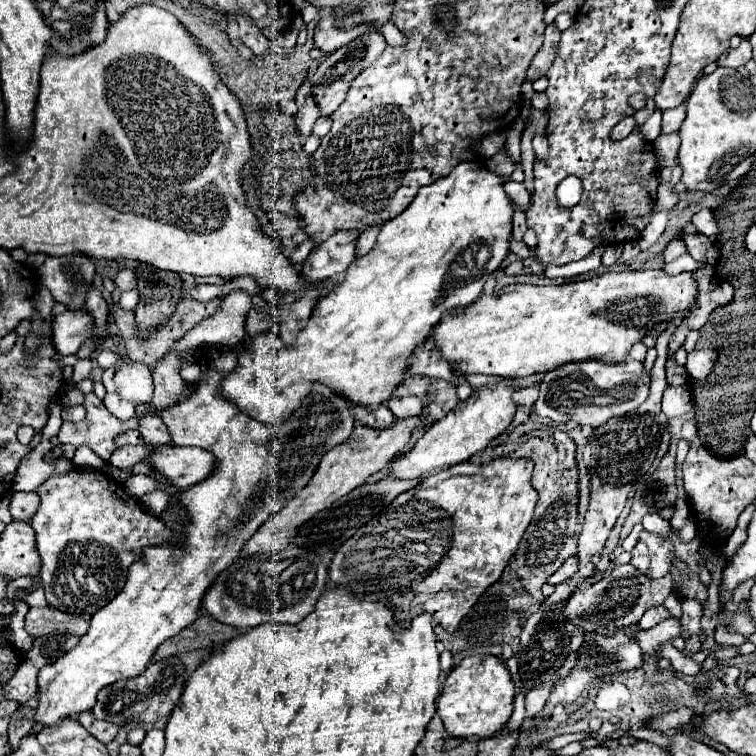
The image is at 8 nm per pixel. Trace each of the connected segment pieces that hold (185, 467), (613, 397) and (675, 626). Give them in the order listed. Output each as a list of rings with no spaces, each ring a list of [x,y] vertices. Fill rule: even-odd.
[[[165,446],[161,450],[153,450],[149,456],[151,466],[165,480],[169,480],[175,488],[187,490],[195,482],[201,482],[213,474],[215,456],[203,448],[177,448]]]
[[[629,360],[617,366],[607,366],[607,362],[571,362],[569,366],[559,366],[543,376],[539,386],[539,398],[533,404],[533,412],[537,416],[549,418],[553,422],[575,422],[579,426],[601,426],[601,422],[611,416],[627,414],[635,410],[641,402],[645,402],[649,394],[649,374],[643,372],[643,364]]]
[[[665,618],[665,620],[661,620],[657,626],[645,630],[645,634],[651,634],[651,640],[649,640],[647,644],[659,646],[659,644],[671,640],[673,636],[681,636],[681,624],[679,624],[679,620],[675,620],[675,618]]]

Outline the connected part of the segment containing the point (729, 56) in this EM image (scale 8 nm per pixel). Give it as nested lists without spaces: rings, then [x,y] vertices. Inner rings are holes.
[[[741,40],[741,44],[737,48],[731,48],[723,56],[717,58],[717,66],[723,66],[723,68],[739,68],[747,60],[751,60],[751,46],[749,46],[749,40]]]

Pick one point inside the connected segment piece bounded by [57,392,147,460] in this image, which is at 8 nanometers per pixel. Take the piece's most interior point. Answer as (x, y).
(97, 431)

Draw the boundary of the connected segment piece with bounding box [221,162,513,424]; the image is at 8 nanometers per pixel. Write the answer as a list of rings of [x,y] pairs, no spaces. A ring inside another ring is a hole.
[[[463,162],[459,166],[453,168],[453,172],[441,180],[437,180],[435,184],[429,184],[425,188],[419,188],[419,194],[415,196],[415,202],[411,202],[411,206],[401,212],[397,218],[385,222],[381,226],[381,232],[377,236],[377,244],[375,248],[363,256],[363,258],[357,258],[347,270],[345,270],[345,276],[343,276],[343,282],[341,284],[335,284],[327,296],[323,296],[305,328],[301,330],[301,334],[293,340],[291,348],[285,346],[281,342],[281,338],[275,334],[275,332],[261,332],[253,338],[251,346],[247,350],[241,352],[239,356],[239,362],[235,366],[233,372],[229,372],[223,380],[221,380],[221,396],[229,402],[233,402],[241,412],[245,412],[247,416],[259,420],[259,422],[265,422],[265,424],[283,424],[295,410],[301,408],[301,400],[305,400],[309,394],[311,394],[311,384],[313,382],[321,382],[325,386],[329,386],[335,394],[343,396],[345,400],[351,400],[353,404],[359,404],[359,406],[365,406],[367,410],[377,410],[377,406],[385,404],[391,396],[393,396],[393,390],[405,380],[405,372],[409,368],[409,358],[413,356],[415,348],[419,348],[421,344],[425,344],[425,340],[433,334],[433,328],[441,322],[441,316],[449,310],[455,310],[455,308],[463,308],[463,306],[469,306],[471,302],[475,302],[479,296],[481,296],[481,290],[483,290],[483,284],[487,282],[487,278],[501,266],[501,262],[507,258],[509,254],[509,242],[511,242],[511,218],[513,218],[513,204],[511,200],[507,198],[505,190],[503,190],[503,182],[497,174],[489,172],[487,168],[481,168],[479,164],[475,162]]]

